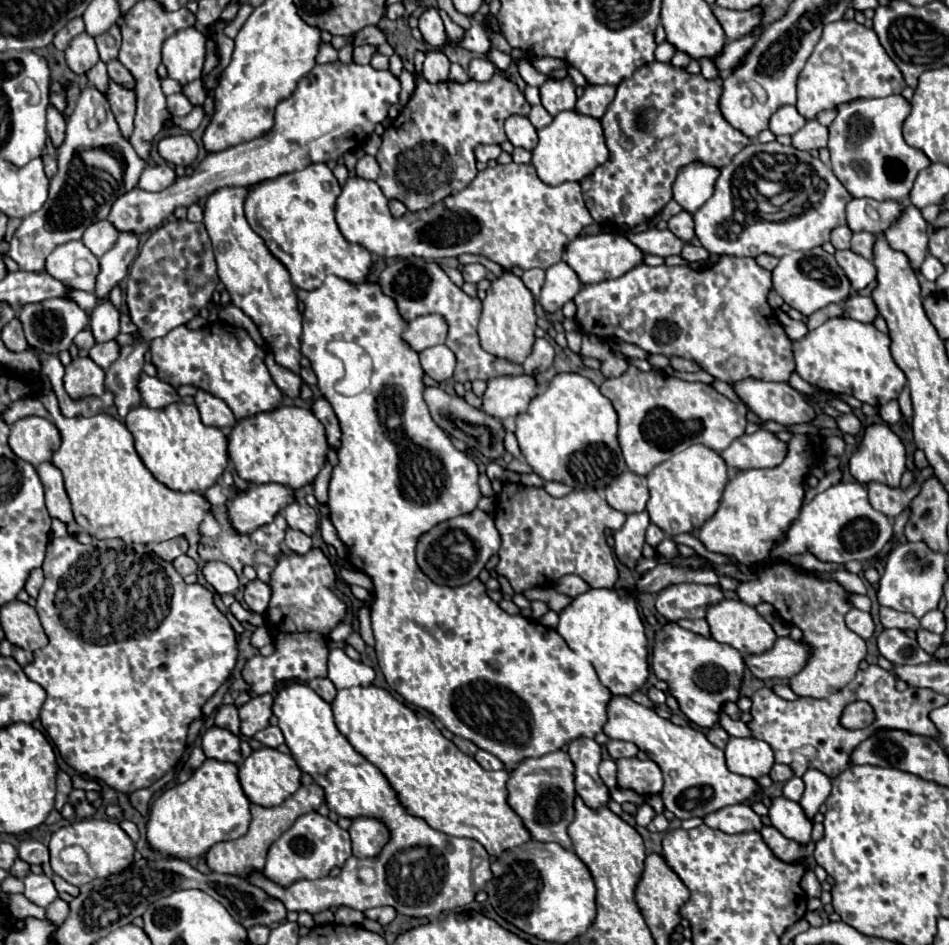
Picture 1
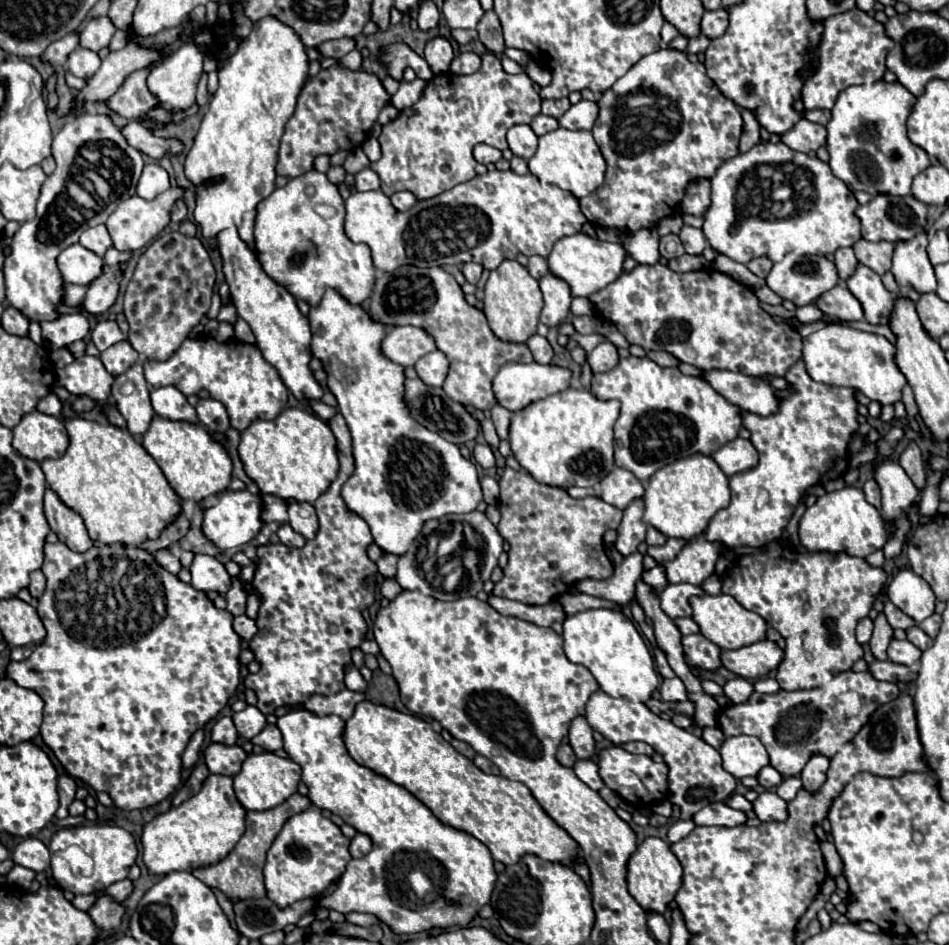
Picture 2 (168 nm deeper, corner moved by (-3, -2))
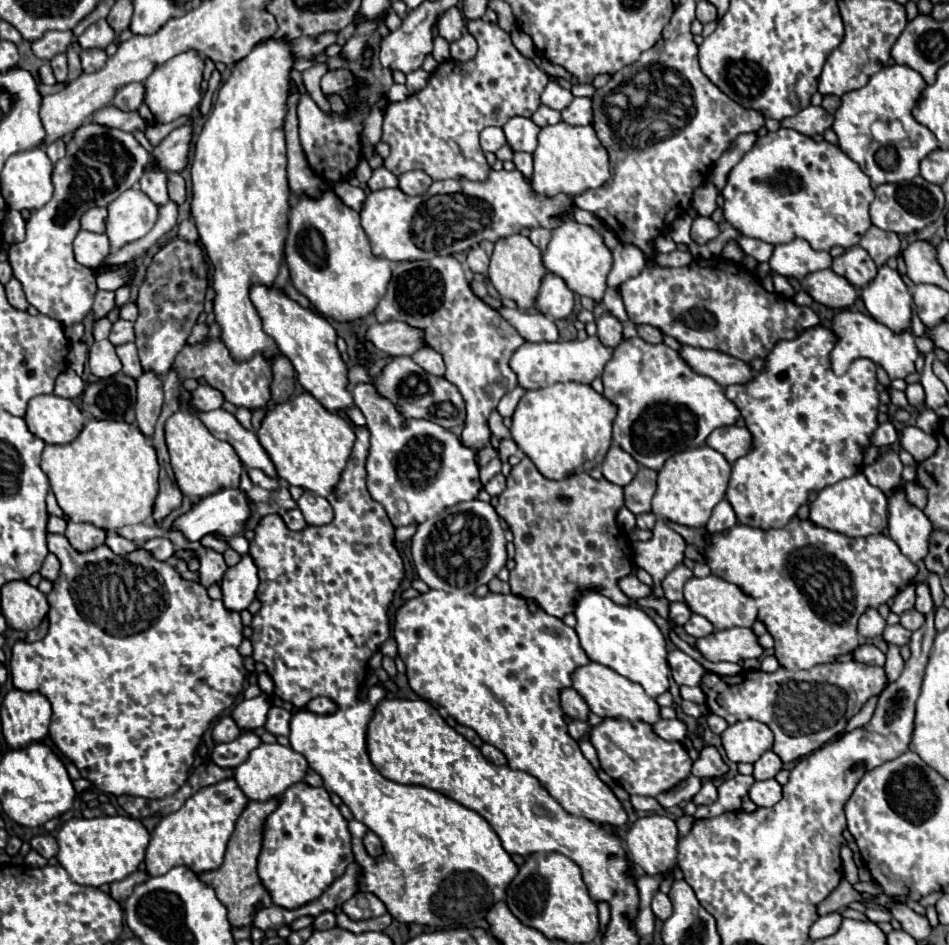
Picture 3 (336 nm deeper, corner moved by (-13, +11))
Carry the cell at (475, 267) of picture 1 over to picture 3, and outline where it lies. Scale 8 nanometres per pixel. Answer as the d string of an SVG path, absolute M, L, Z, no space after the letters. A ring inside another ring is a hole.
M473 248L471 252L469 252L469 256L467 256L467 264L469 264L469 268L473 270L473 272L487 272L487 268L489 268L489 256L485 254L485 250L483 248Z

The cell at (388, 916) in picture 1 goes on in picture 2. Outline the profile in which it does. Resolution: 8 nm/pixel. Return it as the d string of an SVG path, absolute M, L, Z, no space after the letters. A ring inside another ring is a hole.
M347 913L345 919L347 919L347 923L361 925L361 927L371 927L371 925L379 923L379 919L377 917L371 917L369 913Z

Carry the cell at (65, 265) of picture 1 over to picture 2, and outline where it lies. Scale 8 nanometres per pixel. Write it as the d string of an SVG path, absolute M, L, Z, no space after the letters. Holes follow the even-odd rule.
M79 243L61 251L61 255L57 257L57 265L65 283L89 285L103 273L103 259Z

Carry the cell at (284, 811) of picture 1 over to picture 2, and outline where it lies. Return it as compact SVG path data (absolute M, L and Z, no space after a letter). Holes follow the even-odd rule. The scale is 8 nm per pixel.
M299 793L291 795L289 799L285 799L281 805L273 807L273 809L267 809L267 811L249 811L245 815L245 833L243 837L237 841L235 849L223 859L219 861L217 865L211 865L211 867L205 867L205 869L195 869L193 875L203 881L207 887L211 889L219 889L225 893L225 897L235 903L235 901L241 901L241 899L261 899L265 897L265 885L263 885L263 865L265 865L265 855L267 855L267 849L271 847L271 843L275 841L277 833L281 831L281 827L285 825L285 821L307 809L311 805L309 797L303 797Z

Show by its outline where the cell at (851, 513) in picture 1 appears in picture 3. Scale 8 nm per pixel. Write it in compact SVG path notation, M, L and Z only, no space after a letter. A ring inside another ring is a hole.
M859 472L851 478L843 478L831 486L825 486L811 502L809 520L821 528L841 532L845 536L871 536L883 534L887 528L887 498L879 488L873 488L869 480Z

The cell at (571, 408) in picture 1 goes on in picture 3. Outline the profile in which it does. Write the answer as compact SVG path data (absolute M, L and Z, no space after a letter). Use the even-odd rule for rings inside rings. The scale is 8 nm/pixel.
M551 384L525 392L513 414L511 434L545 478L563 480L573 472L589 472L603 464L613 440L611 426L615 416L617 408L589 384Z

